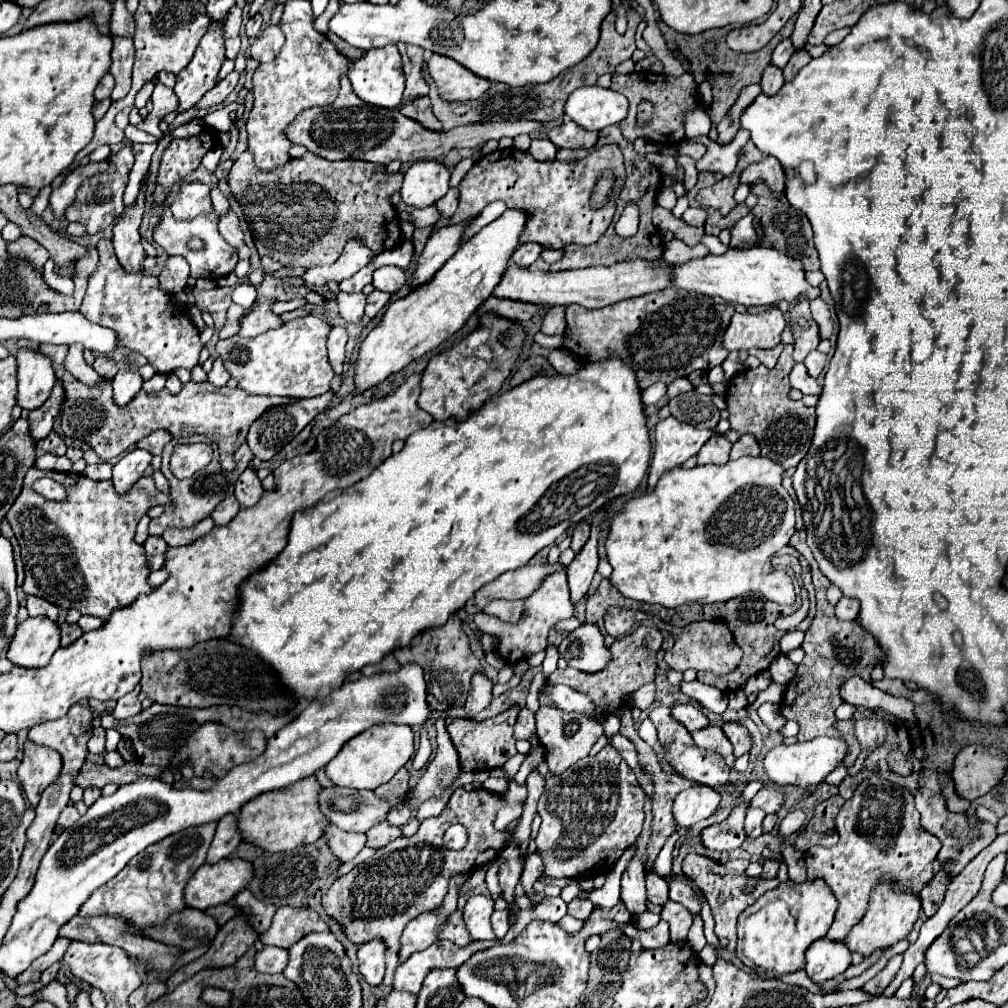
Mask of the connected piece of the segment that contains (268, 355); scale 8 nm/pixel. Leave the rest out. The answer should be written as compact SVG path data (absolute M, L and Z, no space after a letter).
M313 315L285 321L277 329L269 329L257 337L229 337L215 345L215 355L223 359L225 369L237 385L249 395L281 395L281 397L317 397L331 389L335 371L327 357L327 335L331 325Z

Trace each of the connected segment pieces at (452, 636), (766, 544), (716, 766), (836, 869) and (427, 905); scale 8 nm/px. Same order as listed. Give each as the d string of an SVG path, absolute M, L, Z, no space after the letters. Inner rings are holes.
M457 615L449 617L449 621L441 629L429 629L429 633L421 633L421 637L417 637L417 641L411 647L397 649L393 655L401 665L417 663L423 667L429 693L427 699L435 711L445 711L453 705L463 705L473 673L483 671L479 659L471 653L469 639L461 629L461 619Z
M741 457L737 461L727 461L723 467L715 467L715 465L707 465L707 467L693 467L693 469L683 469L683 467L675 467L671 469L671 473L665 473L655 491L649 495L645 493L643 497L635 497L631 499L623 511L611 521L611 533L607 537L607 559L613 567L613 575L611 575L611 583L629 599L635 601L645 601L645 603L657 603L663 607L679 607L679 605L691 605L691 603L719 603L719 601L729 601L733 597L741 597L745 593L763 593L767 599L777 601L777 603L793 603L795 601L795 591L791 585L791 579L783 573L769 573L767 563L769 559L789 543L793 529L795 529L795 509L793 509L793 499L789 497L789 493L785 491L785 487L781 485L785 469L781 469L781 465L763 459L763 457Z
M671 745L671 749L665 749L665 757L685 779L711 785L715 789L729 783L731 771L725 765L723 757L713 751L695 745Z
M873 769L869 777L857 785L853 797L843 803L835 827L841 837L839 843L831 849L811 847L805 851L805 865L807 877L823 877L839 899L839 909L827 935L833 941L843 941L851 927L865 915L869 893L881 877L897 879L901 889L919 893L921 887L933 879L933 861L941 843L921 827L911 791L883 779L879 769Z
M459 787L449 801L449 807L439 817L425 819L417 833L411 837L399 837L393 843L379 849L369 861L353 867L347 875L339 877L329 893L323 897L325 911L335 917L347 939L361 945L373 937L381 937L389 945L387 957L387 971L383 985L393 989L393 975L395 967L399 965L399 949L401 949L401 933L405 925L415 919L419 913L435 909L441 905L447 887L453 877L471 873L479 869L483 863L487 865L507 845L507 833L495 829L497 811L507 803L505 795L491 793L487 789L473 789L465 791ZM463 823L469 831L467 847L461 851L451 851L443 845L443 833L447 825Z

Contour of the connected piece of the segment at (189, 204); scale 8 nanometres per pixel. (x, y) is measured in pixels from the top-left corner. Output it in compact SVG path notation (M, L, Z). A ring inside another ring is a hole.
M187 183L181 185L177 201L171 205L171 211L177 219L193 219L201 213L211 213L213 203L209 197L209 187L203 183Z

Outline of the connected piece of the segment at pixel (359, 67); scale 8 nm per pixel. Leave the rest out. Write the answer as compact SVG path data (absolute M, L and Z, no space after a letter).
M387 45L381 49L371 49L367 51L361 59L357 59L353 63L353 67L347 73L353 91L359 99L363 99L365 103L377 105L377 107L397 107L403 99L403 91L405 91L405 75L403 75L403 65L401 65L401 55L397 51L397 47Z

